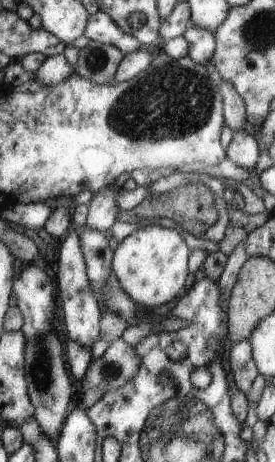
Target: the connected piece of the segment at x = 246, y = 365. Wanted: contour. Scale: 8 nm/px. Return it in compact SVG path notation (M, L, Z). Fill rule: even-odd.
M249 339L232 344L229 354L230 371L234 375L236 385L242 393L252 390L252 382L258 377L259 371L252 357L252 343Z

